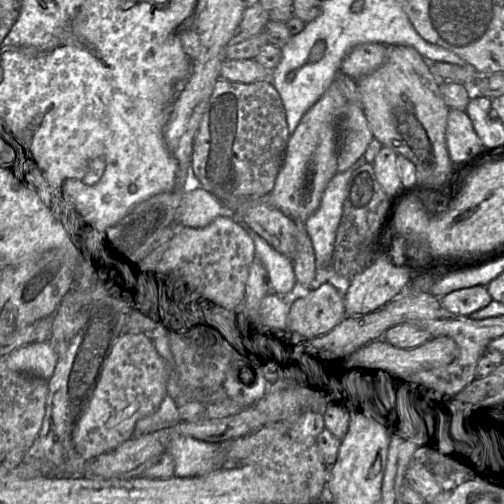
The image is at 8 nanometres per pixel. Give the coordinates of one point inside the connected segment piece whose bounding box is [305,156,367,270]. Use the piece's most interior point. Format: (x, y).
(321, 226)

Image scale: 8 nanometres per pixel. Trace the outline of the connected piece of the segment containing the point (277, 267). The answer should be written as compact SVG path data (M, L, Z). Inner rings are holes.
M242 223L252 236L257 256L268 272L272 292L293 296L301 293L292 259L278 252L249 225Z

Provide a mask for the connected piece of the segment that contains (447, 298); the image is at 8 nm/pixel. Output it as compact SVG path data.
M480 285L452 291L440 299L448 311L461 316L469 316L493 300L487 288Z

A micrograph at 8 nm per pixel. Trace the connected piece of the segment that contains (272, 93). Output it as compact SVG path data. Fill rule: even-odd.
M219 77L194 139L190 174L218 199L266 197L274 187L290 136L281 97L271 81L241 83Z

